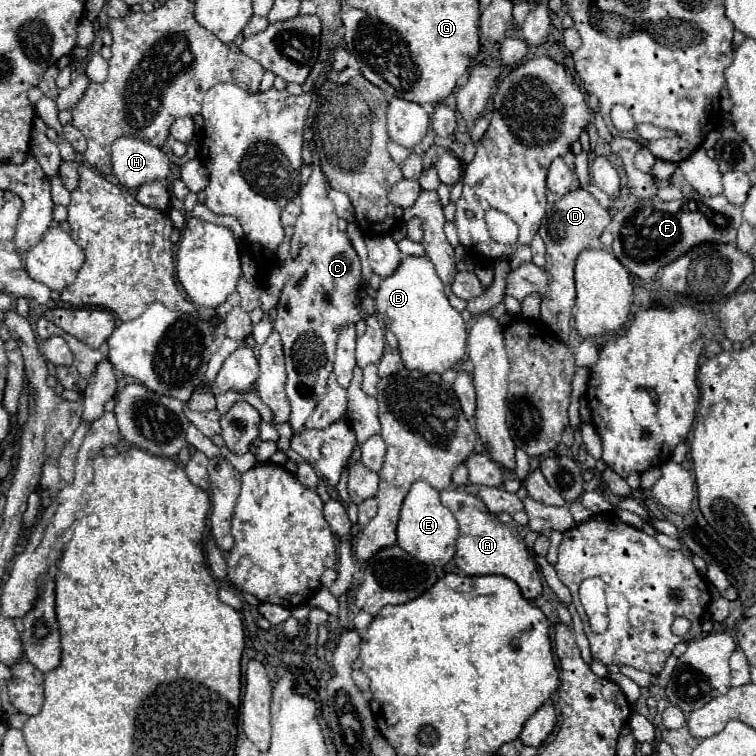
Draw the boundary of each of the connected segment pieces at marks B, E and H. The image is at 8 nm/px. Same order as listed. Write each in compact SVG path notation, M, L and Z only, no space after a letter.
M404 257L394 275L380 281L375 297L378 317L396 335L398 355L406 369L418 369L422 373L444 373L456 361L466 355L466 321L458 311L454 311L444 295L444 283L440 281L432 261L428 257Z
M416 481L402 505L398 521L398 545L420 561L446 565L454 557L456 539L458 539L458 521L440 503L438 491L434 491L426 481Z
M136 137L116 139L110 155L114 175L128 189L136 189L150 181L164 181L170 171L168 155L160 149L160 145L152 145Z

